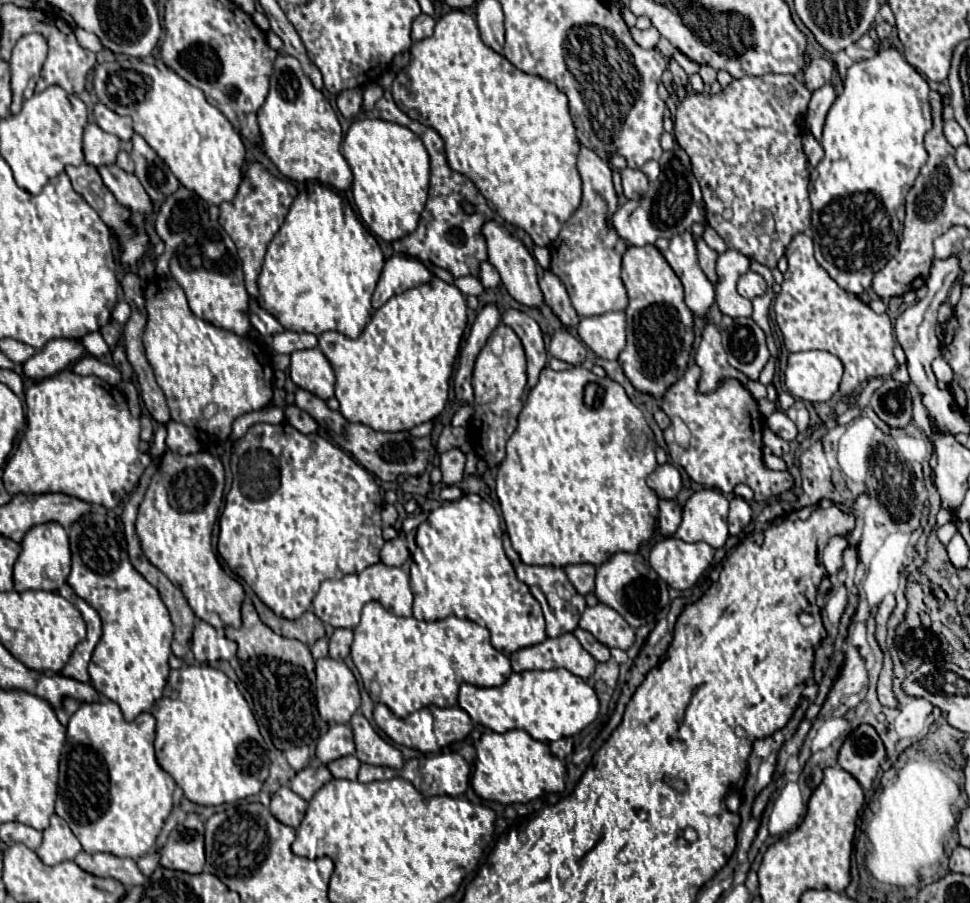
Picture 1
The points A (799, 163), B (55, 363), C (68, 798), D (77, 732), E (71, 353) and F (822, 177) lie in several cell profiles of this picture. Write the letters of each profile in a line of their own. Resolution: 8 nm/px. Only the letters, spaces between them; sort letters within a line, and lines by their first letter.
A
B E
C D
F

